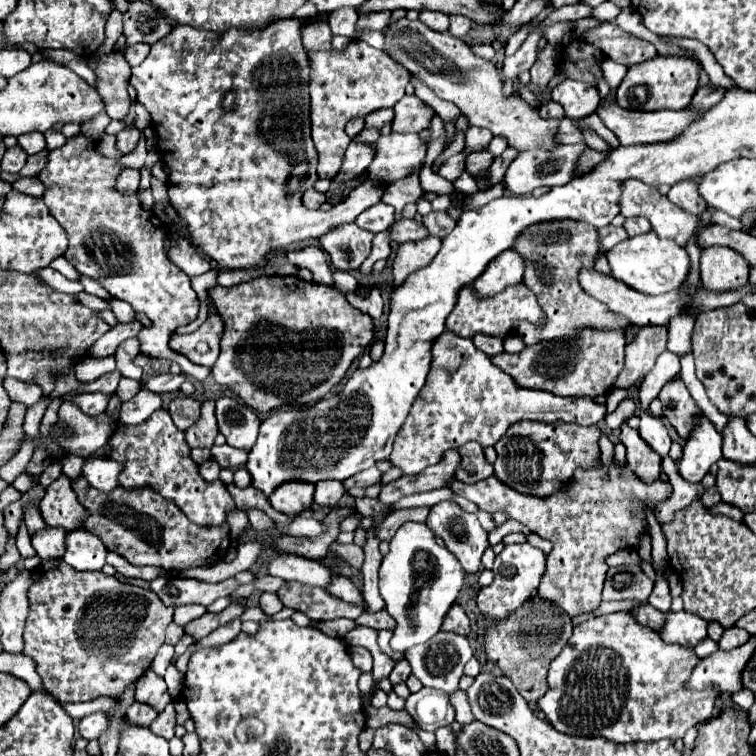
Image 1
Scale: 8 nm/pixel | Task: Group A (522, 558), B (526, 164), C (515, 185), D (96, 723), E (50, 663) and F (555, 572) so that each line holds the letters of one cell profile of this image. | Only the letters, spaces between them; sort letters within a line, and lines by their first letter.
A
B C
D
E
F

